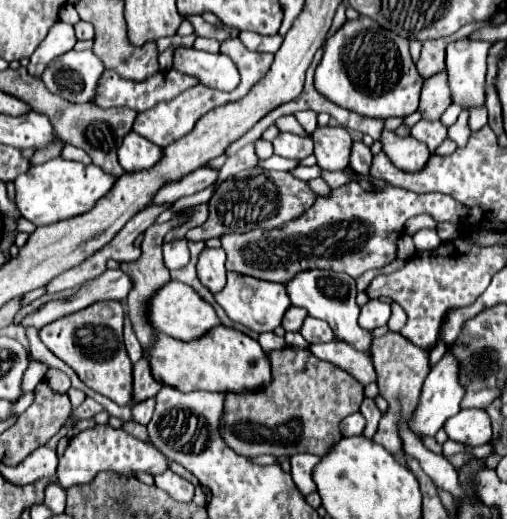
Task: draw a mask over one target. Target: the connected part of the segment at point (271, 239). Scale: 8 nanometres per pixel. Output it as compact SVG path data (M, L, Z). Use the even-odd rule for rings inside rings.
M348 182L336 190L330 192L330 196L316 196L316 202L304 210L298 218L292 218L280 228L274 230L262 230L256 228L246 234L224 234L222 236L222 248L228 254L228 270L240 272L246 276L254 276L260 280L270 280L270 282L290 282L296 274L312 268L322 268L322 270L332 270L332 272L346 272L354 280L360 278L366 270L380 268L390 264L396 258L396 244L404 234L404 224L408 218L418 216L418 214L430 214L436 222L456 222L460 224L466 218L468 208L462 206L462 202L454 200L452 196L440 194L440 192L428 192L427 194L417 194L415 192L388 186L376 192L366 192L358 182Z

